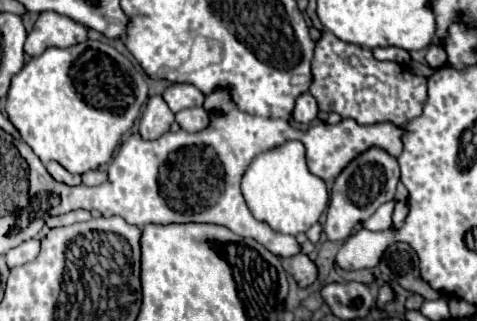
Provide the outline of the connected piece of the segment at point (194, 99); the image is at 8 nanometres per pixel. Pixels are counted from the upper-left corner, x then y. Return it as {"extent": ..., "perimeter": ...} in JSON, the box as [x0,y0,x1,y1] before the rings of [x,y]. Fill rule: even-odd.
{"extent":[162,84,204,114],"perimeter":[[[172,84],[164,90],[162,98],[174,114],[190,106],[204,106],[204,94],[192,84]]]}

